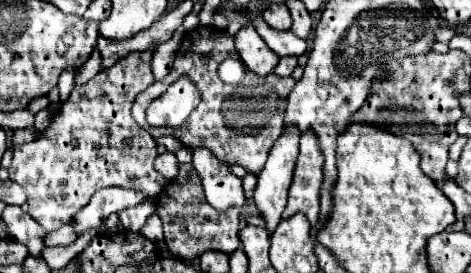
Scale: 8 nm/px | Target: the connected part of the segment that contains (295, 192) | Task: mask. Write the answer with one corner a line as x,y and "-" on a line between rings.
306,132
300,136
300,156
294,170
294,180
288,194
288,204
284,210
284,218
290,218
296,212
306,214
310,224
318,222
320,208
320,184
322,184
322,164
324,156
318,148
316,136

